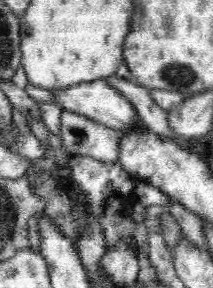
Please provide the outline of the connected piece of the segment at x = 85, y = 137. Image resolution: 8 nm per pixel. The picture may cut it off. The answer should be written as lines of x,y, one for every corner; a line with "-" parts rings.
62,111
60,117
61,147
70,154
88,154
96,160
118,159
118,131
87,116

